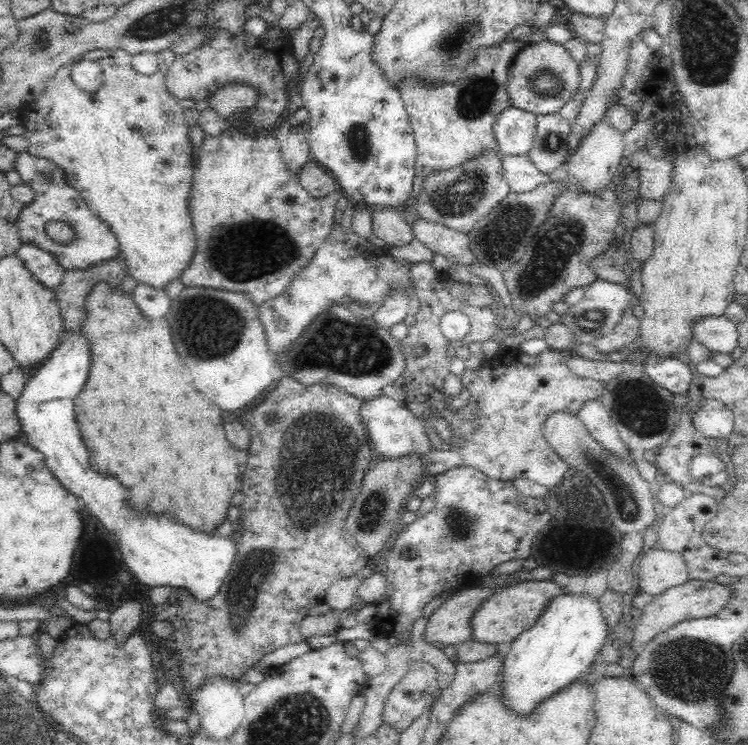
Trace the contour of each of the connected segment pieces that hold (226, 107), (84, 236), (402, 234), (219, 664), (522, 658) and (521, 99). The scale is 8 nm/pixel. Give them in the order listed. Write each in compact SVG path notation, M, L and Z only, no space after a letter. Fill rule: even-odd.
M233 81L218 88L209 97L209 106L212 107L229 124L229 120L244 109L254 106L259 99L259 92L249 84Z
M18 152L14 160L14 170L20 174L22 182L36 190L32 203L24 205L17 218L19 235L23 243L33 242L48 252L53 252L58 262L65 268L88 268L90 264L98 264L102 260L110 260L121 256L118 239L104 221L90 212L86 201L80 193L64 180L64 171L56 163L48 159L32 156L27 152ZM62 220L74 228L74 240L70 244L57 243L46 233L48 222Z
M372 207L368 210L373 235L384 240L387 246L402 246L402 244L408 244L415 237L399 209Z
M290 376L277 378L282 380L268 392L262 404L246 410L240 418L250 435L247 470L241 478L244 486L240 490L245 498L238 506L242 520L248 524L242 524L244 530L235 542L237 553L222 586L216 595L202 601L187 590L176 588L168 600L170 604L154 608L156 620L168 620L174 624L174 633L166 639L166 644L182 656L180 676L188 692L186 699L193 700L192 692L204 682L204 678L223 676L241 682L244 672L258 663L264 654L286 644L304 641L301 621L308 610L325 602L325 592L338 578L357 574L368 563L366 552L345 528L366 470L374 464L374 450L360 415L363 400L328 383L304 386Z
M585 591L582 592L565 592L556 594L546 607L540 612L539 618L535 624L524 630L513 641L512 647L508 654L503 658L503 673L501 674L501 696L505 705L516 714L530 714L546 696L552 696L554 692L566 688L574 680L583 676L584 671L592 659L600 654L601 648L610 638L609 624L607 624L600 601L598 598L588 596Z
M550 41L526 44L515 56L508 71L507 91L516 108L535 115L558 114L566 101L571 100L579 87L579 63L574 61L566 47Z

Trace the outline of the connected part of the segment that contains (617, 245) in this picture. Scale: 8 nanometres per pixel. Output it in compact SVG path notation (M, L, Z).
M618 231L612 234L612 240L608 242L606 250L594 258L590 258L590 270L594 271L594 276L614 284L618 284L626 289L630 288L630 274L625 273L625 268L633 262L631 249L626 249L622 239L618 237Z

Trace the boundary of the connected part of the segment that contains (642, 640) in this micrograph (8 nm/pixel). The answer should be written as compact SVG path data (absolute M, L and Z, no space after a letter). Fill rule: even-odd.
M688 579L678 586L667 588L642 609L642 614L632 624L632 639L628 643L630 652L639 652L647 642L653 640L656 635L669 631L670 628L686 620L705 618L722 610L732 596L730 589L724 584L718 584L714 580Z

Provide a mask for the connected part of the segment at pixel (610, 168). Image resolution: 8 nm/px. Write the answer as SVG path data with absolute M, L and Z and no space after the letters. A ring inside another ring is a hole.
M603 119L594 122L586 136L582 137L579 146L571 152L566 168L574 186L580 191L584 190L593 195L596 190L604 188L610 182L610 178L616 174L616 170L620 168L620 158L624 149L623 133Z

